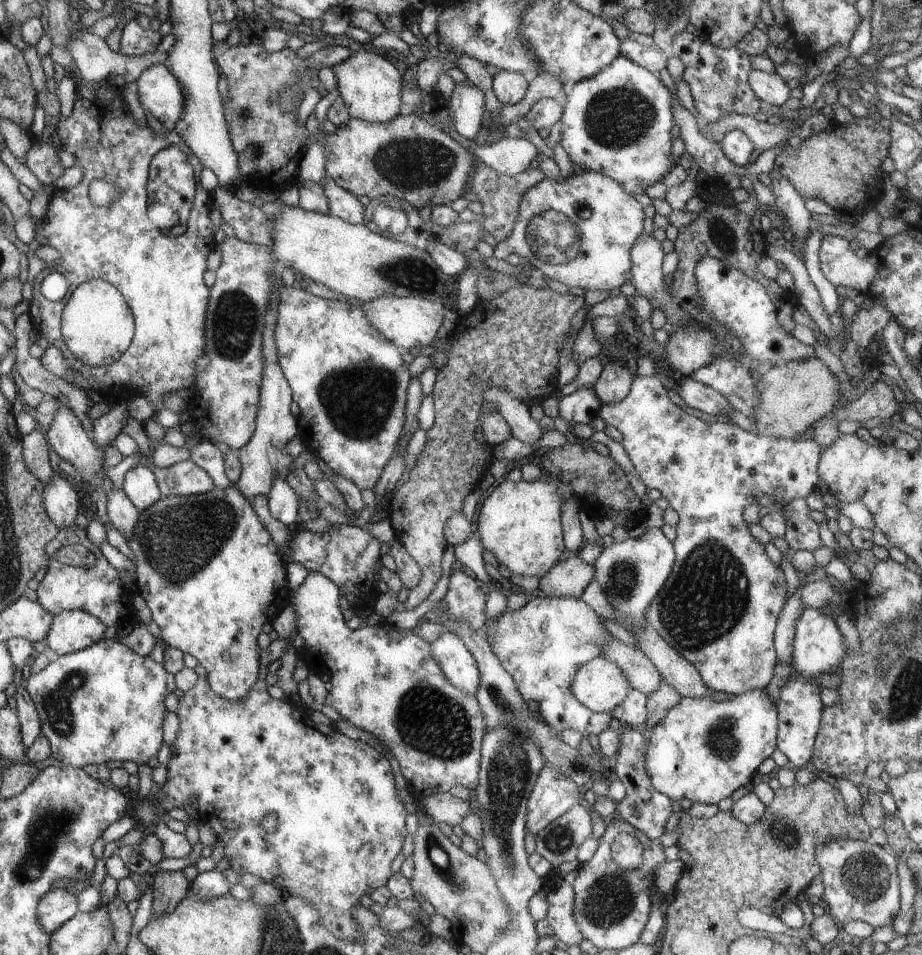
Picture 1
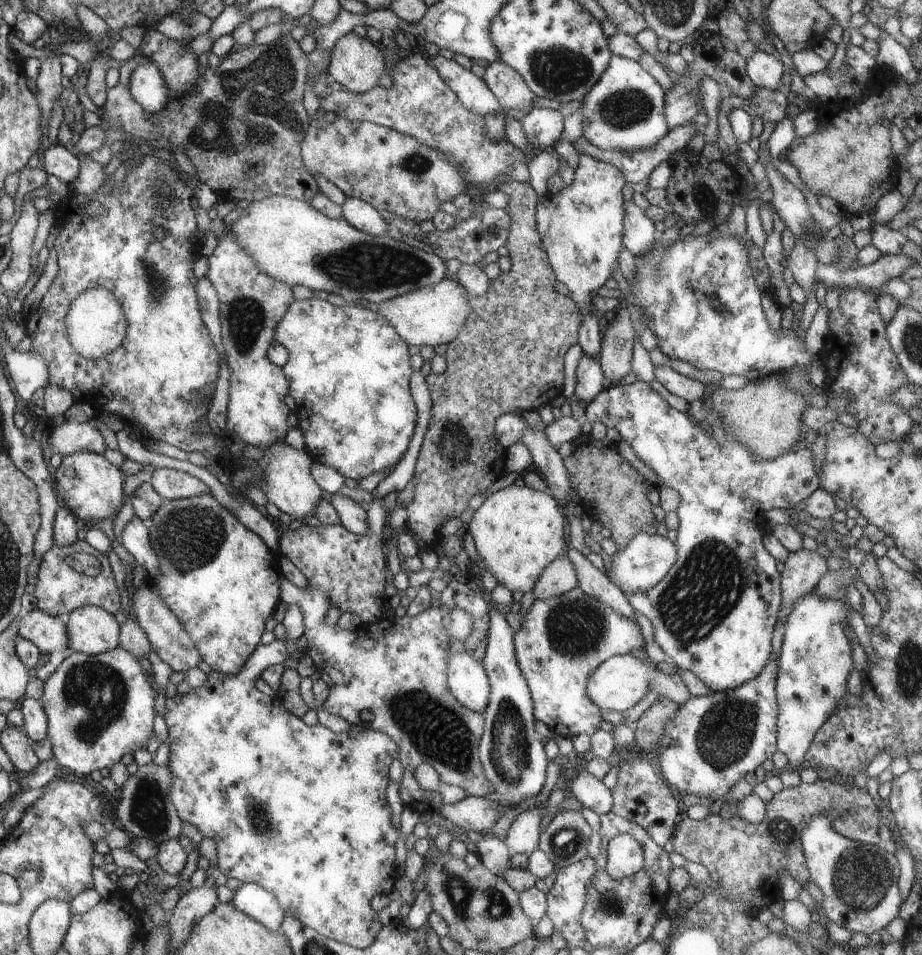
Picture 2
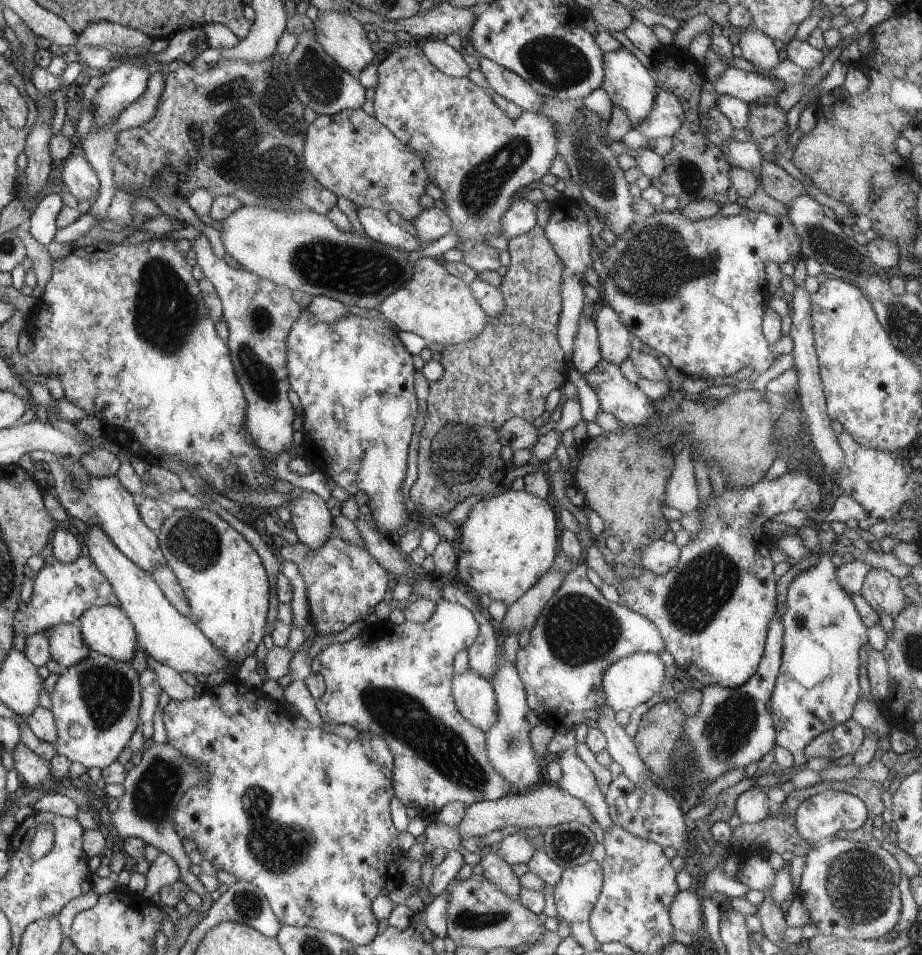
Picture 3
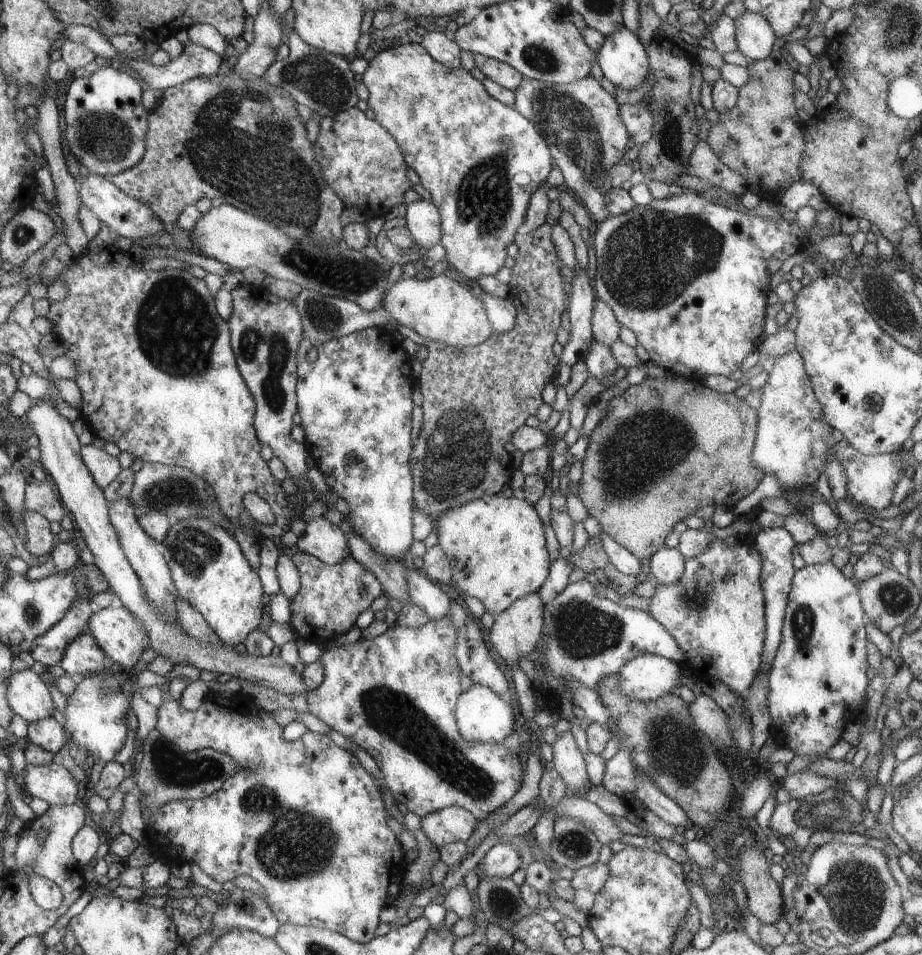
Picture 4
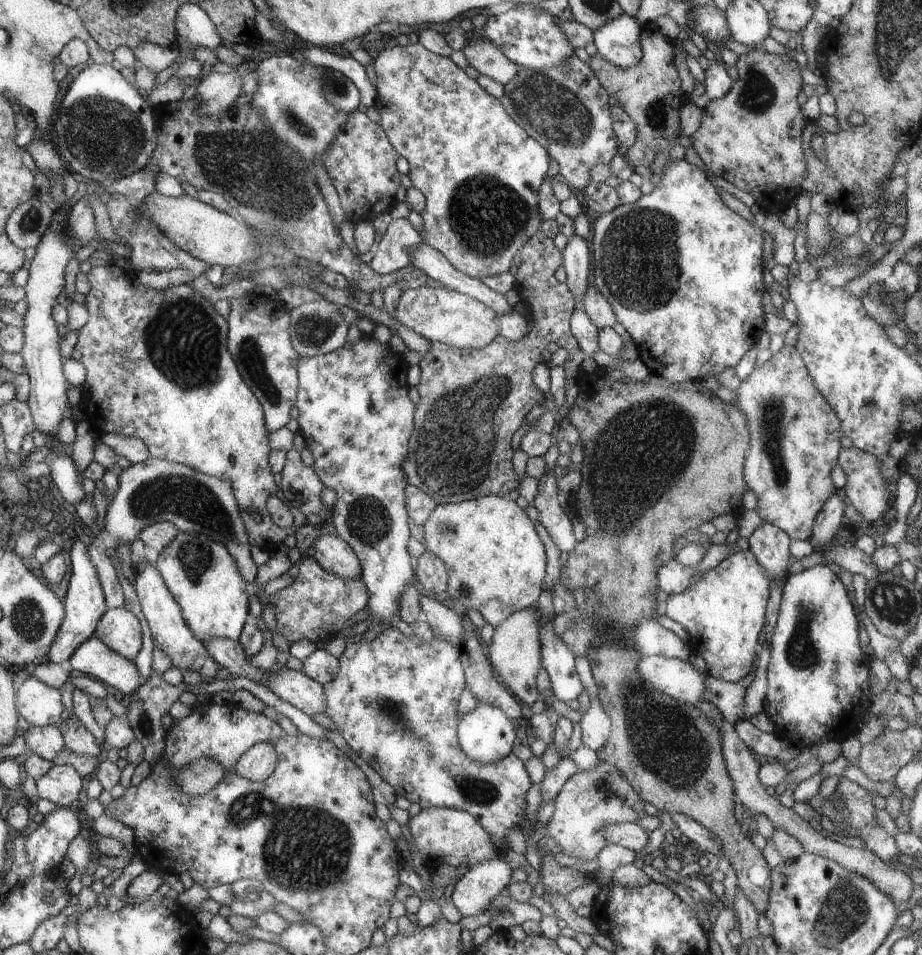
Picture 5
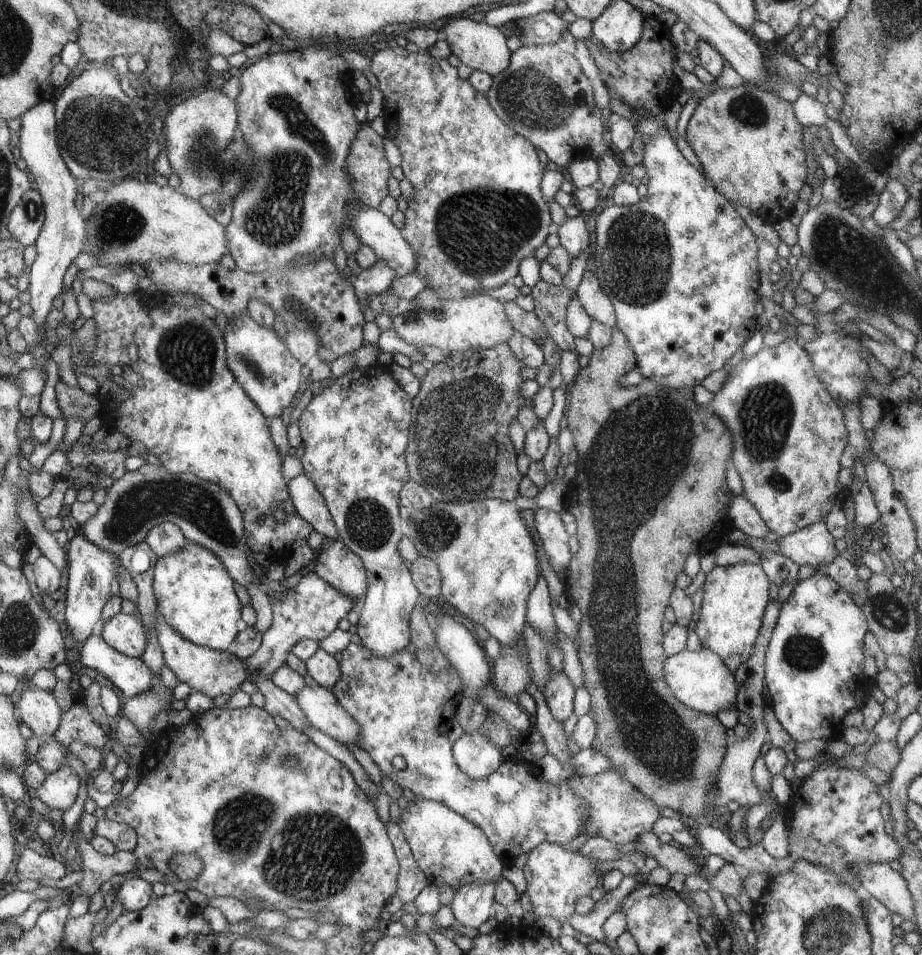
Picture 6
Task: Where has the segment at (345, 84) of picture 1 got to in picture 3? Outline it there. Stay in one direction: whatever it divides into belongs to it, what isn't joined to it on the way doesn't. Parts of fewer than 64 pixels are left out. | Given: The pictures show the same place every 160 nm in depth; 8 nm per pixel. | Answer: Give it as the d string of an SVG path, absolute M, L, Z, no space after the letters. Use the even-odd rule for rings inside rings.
M338 11L321 12L317 19L313 22L316 30L316 40L322 46L324 52L328 53L337 64L347 70L354 76L372 63L374 58L374 50L370 48L370 42L366 40L366 32L362 28L362 24L356 18L352 17L346 11L339 13Z

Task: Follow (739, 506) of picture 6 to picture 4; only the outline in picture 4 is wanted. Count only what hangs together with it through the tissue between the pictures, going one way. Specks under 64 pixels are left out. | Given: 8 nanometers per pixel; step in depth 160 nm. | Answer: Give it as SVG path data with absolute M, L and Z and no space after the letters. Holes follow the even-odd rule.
M784 528L762 529L756 534L755 549L762 558L761 585L765 598L765 643L761 667L768 672L771 662L778 650L781 641L781 630L785 619L785 610L788 604L788 595L791 591L791 582L796 570L792 565L792 550L798 544L797 540Z

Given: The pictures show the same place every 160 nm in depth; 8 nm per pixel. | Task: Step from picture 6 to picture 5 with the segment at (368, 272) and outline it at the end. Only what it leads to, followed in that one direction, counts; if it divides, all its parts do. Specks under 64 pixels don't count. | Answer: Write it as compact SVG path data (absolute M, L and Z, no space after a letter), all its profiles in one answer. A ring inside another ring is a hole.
M408 219L392 220L369 266L380 275L397 272L410 264L410 250L420 244L424 244L424 238Z

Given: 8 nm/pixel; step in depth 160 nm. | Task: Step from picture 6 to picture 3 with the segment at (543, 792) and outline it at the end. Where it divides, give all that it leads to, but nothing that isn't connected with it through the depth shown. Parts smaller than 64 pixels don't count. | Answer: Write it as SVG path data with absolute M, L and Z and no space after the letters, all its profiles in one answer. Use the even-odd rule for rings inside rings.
M446 599L440 601L436 606L435 613L423 623L413 623L404 621L397 625L391 623L388 619L378 621L377 623L368 623L364 626L357 638L345 643L336 643L326 648L317 657L321 662L319 673L323 676L325 682L325 691L322 696L315 698L315 705L322 717L322 720L328 725L348 725L355 728L359 733L372 733L379 735L380 738L386 739L395 756L395 773L392 774L394 779L395 793L400 802L406 807L415 808L417 815L424 820L437 820L440 809L446 804L458 801L468 806L478 801L495 801L503 796L511 794L515 788L510 784L489 761L487 740L485 732L477 729L472 723L469 723L461 714L458 706L454 706L452 700L452 662L454 656L473 644L479 633L479 624L476 622L474 615L470 610L464 608L461 604L448 602Z

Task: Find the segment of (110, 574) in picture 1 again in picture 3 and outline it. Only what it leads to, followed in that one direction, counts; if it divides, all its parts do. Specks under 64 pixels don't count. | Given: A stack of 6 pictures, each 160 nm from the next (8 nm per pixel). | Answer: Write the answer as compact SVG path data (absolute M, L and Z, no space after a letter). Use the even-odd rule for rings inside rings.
M49 552L44 559L44 567L33 577L32 596L15 614L16 634L29 637L60 623L77 624L92 607L119 606L113 586L89 556L80 555L74 562L62 563Z

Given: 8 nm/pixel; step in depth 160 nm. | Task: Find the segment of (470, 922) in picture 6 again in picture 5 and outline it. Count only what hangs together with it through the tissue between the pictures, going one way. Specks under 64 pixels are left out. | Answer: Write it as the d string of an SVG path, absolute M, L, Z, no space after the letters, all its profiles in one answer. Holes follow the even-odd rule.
M502 852L476 864L454 886L451 903L463 917L485 912L492 898L510 885L512 872Z

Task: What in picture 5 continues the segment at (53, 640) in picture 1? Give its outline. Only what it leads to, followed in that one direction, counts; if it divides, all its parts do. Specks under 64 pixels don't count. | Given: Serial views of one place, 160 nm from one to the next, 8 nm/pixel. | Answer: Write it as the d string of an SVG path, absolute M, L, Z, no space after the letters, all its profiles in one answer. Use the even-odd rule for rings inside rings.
M126 608L109 609L96 628L95 638L102 640L115 651L131 661L142 648L142 632L140 622Z

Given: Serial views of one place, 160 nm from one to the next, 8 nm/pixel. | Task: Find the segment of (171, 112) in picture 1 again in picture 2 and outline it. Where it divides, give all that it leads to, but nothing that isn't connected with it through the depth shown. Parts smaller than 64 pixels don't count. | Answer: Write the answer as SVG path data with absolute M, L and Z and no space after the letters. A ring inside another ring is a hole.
M147 62L137 66L129 78L129 93L147 112L157 113L167 107L170 91L158 63Z

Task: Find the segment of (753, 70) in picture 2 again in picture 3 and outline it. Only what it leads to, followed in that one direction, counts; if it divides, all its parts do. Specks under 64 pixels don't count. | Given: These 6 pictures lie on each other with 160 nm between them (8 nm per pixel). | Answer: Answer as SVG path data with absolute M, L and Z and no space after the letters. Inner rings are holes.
M756 27L742 29L737 45L741 56L762 72L773 69L780 62L779 44Z

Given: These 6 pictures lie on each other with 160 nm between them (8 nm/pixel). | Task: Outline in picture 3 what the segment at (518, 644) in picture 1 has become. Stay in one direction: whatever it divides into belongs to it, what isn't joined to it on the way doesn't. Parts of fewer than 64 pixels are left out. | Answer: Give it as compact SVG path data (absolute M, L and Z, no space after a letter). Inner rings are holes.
M581 562L565 576L560 588L546 602L530 631L530 642L517 652L515 667L522 679L527 703L541 721L552 725L554 730L571 730L586 722L586 710L599 709L605 705L605 694L601 682L605 670L613 662L634 653L656 653L665 650L665 640L657 626L640 613L624 605L608 601L594 586Z

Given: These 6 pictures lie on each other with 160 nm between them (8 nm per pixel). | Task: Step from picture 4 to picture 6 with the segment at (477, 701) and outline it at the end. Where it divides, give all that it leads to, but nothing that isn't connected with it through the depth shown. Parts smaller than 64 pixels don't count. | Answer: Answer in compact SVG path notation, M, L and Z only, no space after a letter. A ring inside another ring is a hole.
M475 725L474 731L466 732L455 744L455 758L458 766L473 779L488 778L498 770L504 760L499 746L493 745Z

